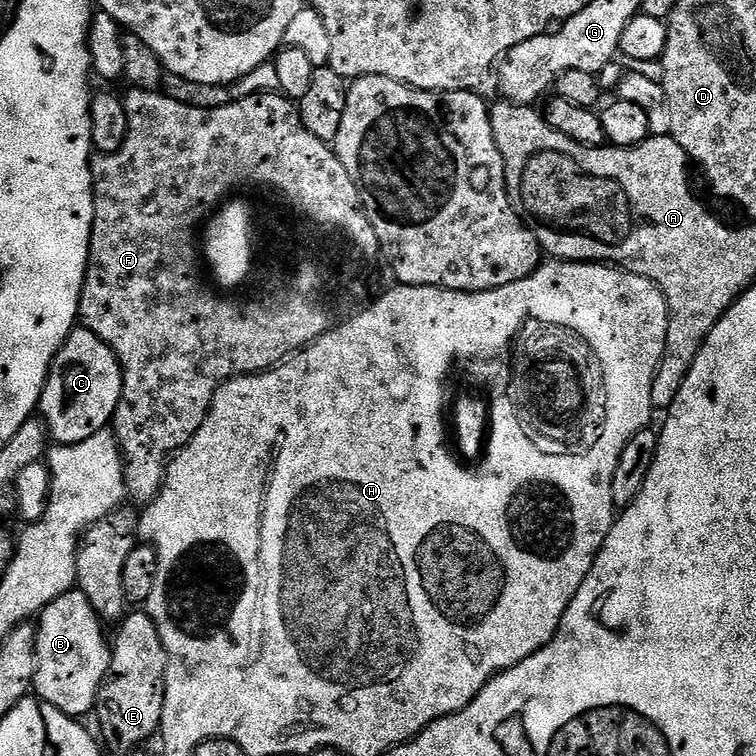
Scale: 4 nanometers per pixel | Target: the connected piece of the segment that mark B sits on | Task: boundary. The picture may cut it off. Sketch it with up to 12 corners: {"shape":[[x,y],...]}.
{"shape":[[73,590],[35,625],[35,695],[84,718],[112,664]]}

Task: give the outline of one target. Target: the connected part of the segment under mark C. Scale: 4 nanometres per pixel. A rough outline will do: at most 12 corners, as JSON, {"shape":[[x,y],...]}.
{"shape":[[73,328],[38,412],[57,445],[105,431],[124,370],[110,346]]}

